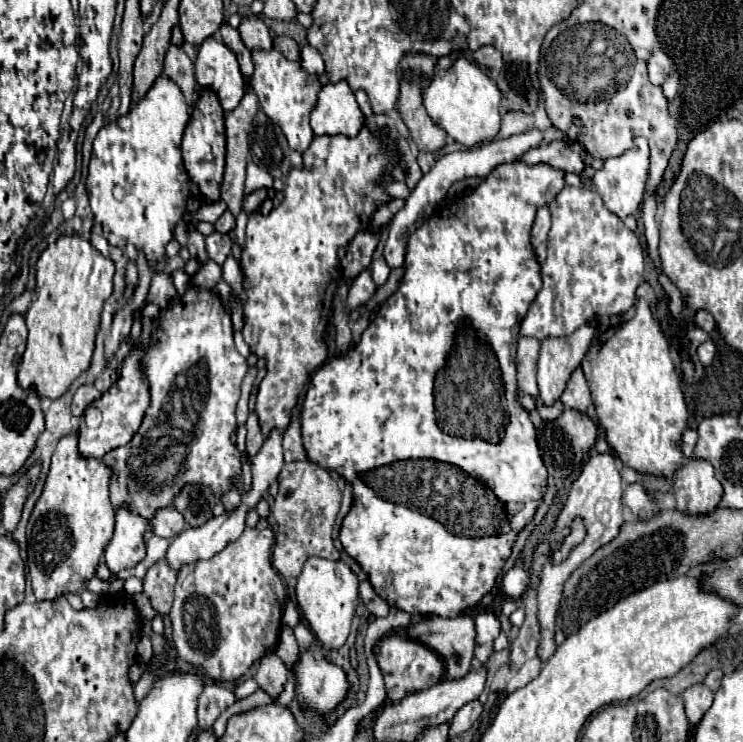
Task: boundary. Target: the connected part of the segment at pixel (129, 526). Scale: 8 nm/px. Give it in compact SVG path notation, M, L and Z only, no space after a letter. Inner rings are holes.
M121 507L115 515L115 533L105 549L105 563L111 573L135 567L145 557L143 533L147 521L131 513L129 507Z

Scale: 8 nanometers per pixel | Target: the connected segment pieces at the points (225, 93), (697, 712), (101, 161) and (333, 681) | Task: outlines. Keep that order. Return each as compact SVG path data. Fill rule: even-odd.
M215 37L205 39L199 47L195 77L201 89L215 89L225 111L233 111L245 95L245 79L235 53Z
M691 685L683 693L685 701L685 713L691 725L697 725L701 721L701 715L711 707L713 703L713 691L705 685Z
M159 75L147 95L133 103L127 115L105 125L93 141L93 155L89 161L89 175L85 185L95 223L101 225L109 245L125 249L125 245L131 243L145 253L149 263L165 263L165 245L173 239L175 225L183 221L185 205L193 189L181 159L181 139L187 121L189 105L185 103L181 89L173 79ZM115 189L121 189L123 195L117 197Z
M311 651L301 653L293 675L299 689L299 703L321 715L331 713L345 699L349 689L345 671L327 659L315 661Z

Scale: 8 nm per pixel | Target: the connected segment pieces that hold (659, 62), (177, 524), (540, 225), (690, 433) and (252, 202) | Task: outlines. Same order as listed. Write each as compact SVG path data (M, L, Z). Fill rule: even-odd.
M655 49L649 59L649 79L653 85L663 85L665 79L673 73L673 61L665 55L665 51Z
M165 507L157 511L157 515L151 519L151 525L155 535L173 539L185 529L185 519L181 519L181 513L175 507Z
M541 207L537 211L537 217L535 217L535 223L531 227L531 247L533 247L533 253L535 253L535 259L539 263L545 261L545 243L547 243L547 233L549 233L549 209L547 207Z
M687 429L687 431L683 433L683 443L681 443L685 457L691 457L691 455L693 455L695 443L697 443L697 431L695 431L695 429Z
M259 189L259 191L251 193L251 195L247 195L247 197L243 199L243 207L245 207L245 211L247 211L247 213L257 211L257 209L259 209L259 205L263 203L263 199L265 199L265 197L267 197L267 189Z

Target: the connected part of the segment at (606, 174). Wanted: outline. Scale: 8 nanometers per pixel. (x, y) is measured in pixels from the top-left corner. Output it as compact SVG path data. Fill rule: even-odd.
M635 137L633 141L635 141L635 149L629 149L619 157L607 157L603 161L603 167L593 177L593 185L597 193L603 197L609 211L619 215L621 219L639 211L641 201L645 197L645 183L649 177L649 145L641 137Z

